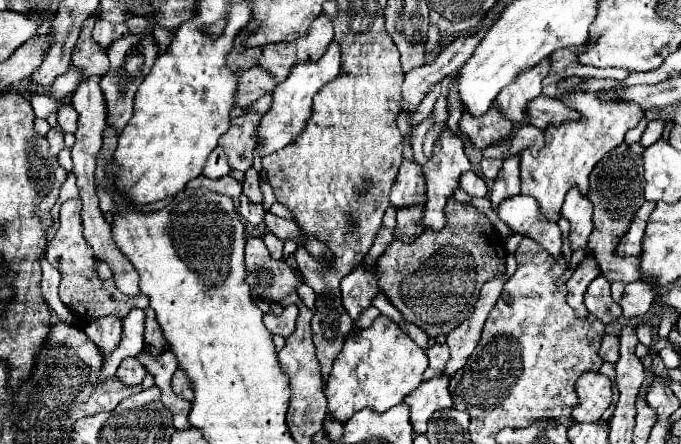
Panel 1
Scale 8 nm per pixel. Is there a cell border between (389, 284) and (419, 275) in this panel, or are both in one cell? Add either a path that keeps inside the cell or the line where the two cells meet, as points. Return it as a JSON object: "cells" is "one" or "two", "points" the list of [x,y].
{"cells":"one","points":[[402,276]]}

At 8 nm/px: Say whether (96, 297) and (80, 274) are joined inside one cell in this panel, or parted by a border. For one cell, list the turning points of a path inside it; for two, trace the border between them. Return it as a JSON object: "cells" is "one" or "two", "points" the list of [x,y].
{"cells":"one","points":[[82,288]]}

